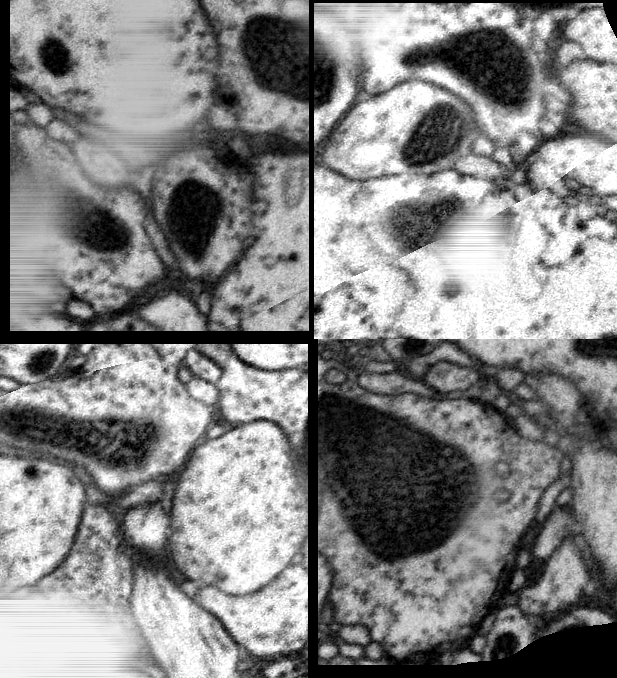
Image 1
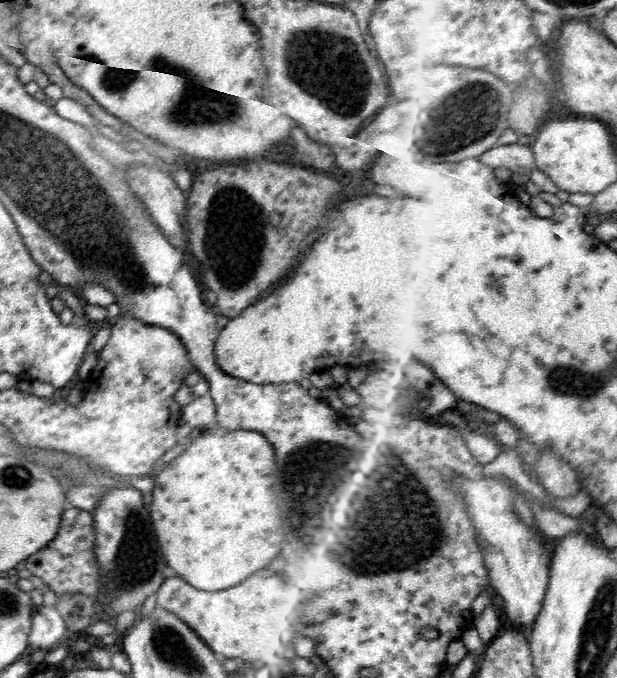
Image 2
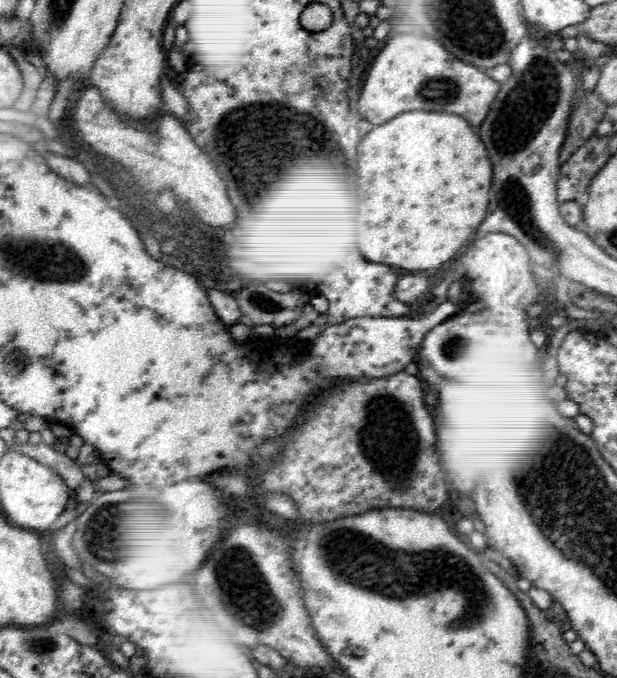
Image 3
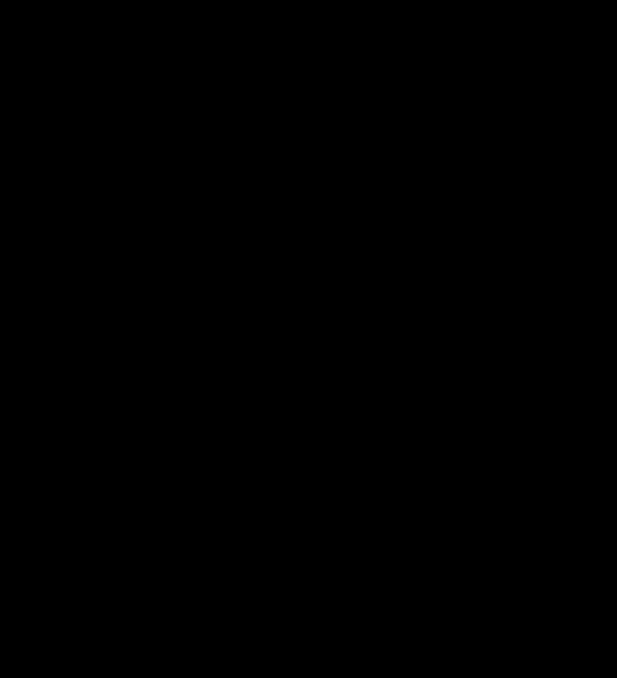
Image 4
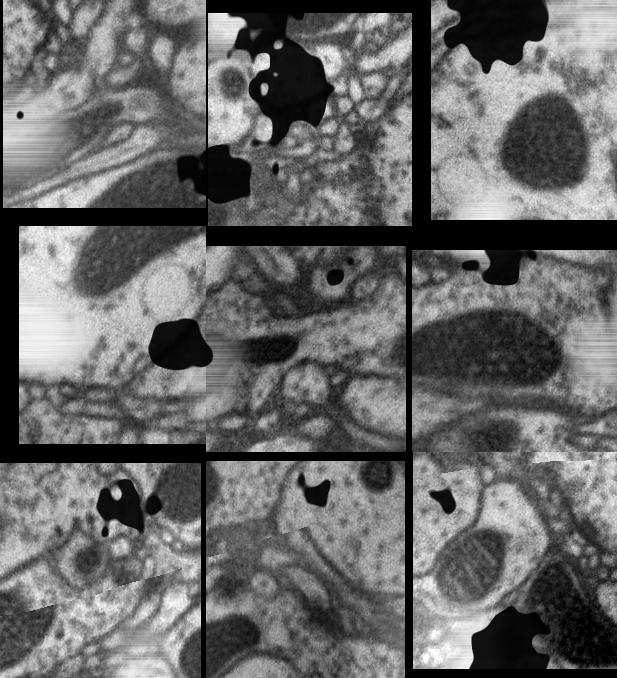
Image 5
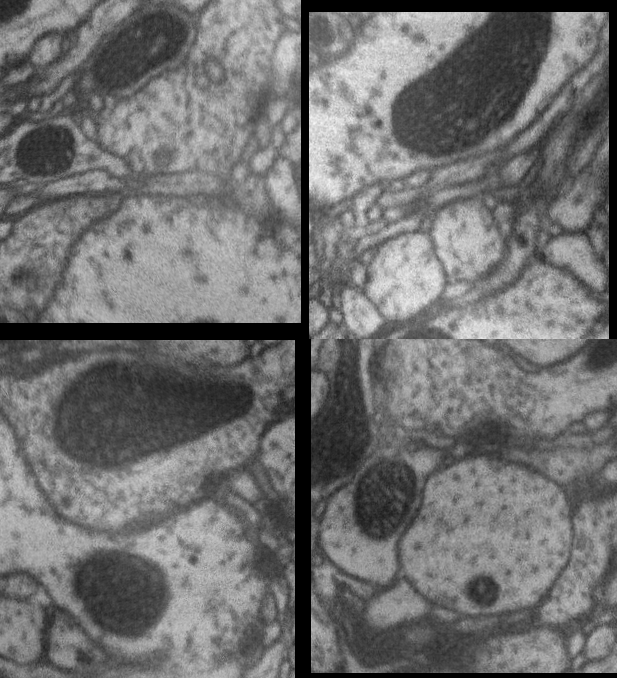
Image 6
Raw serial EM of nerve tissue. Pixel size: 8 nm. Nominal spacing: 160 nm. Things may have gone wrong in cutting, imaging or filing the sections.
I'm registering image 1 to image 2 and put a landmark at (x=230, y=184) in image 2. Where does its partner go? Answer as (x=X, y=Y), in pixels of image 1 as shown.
(x=189, y=178)

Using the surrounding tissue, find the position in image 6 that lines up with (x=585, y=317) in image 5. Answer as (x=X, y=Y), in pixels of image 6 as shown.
(x=48, y=488)

